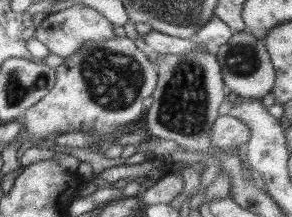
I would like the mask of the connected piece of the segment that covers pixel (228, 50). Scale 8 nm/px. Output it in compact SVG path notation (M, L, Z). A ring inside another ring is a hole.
M246 30L233 32L232 36L218 47L214 55L220 64L224 86L232 92L232 96L241 96L243 99L260 99L266 92L270 92L276 72L274 72L262 39L254 38Z

